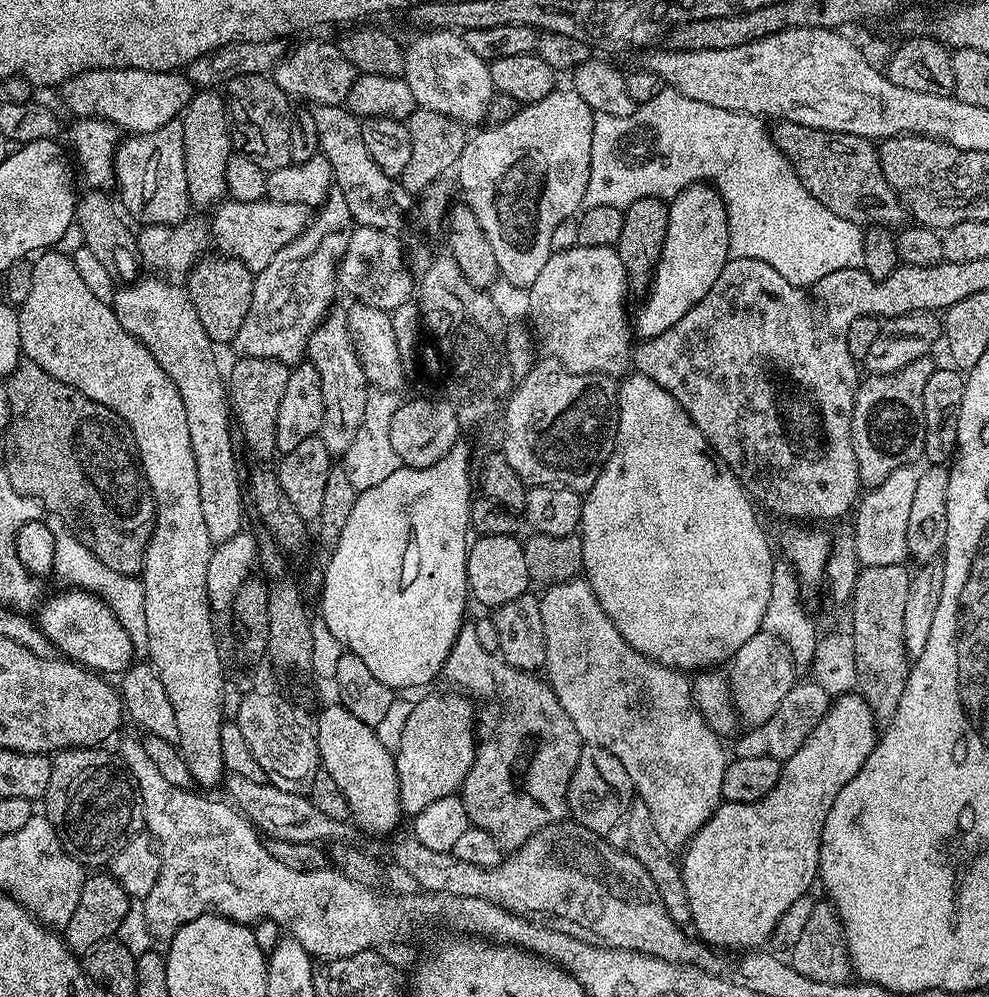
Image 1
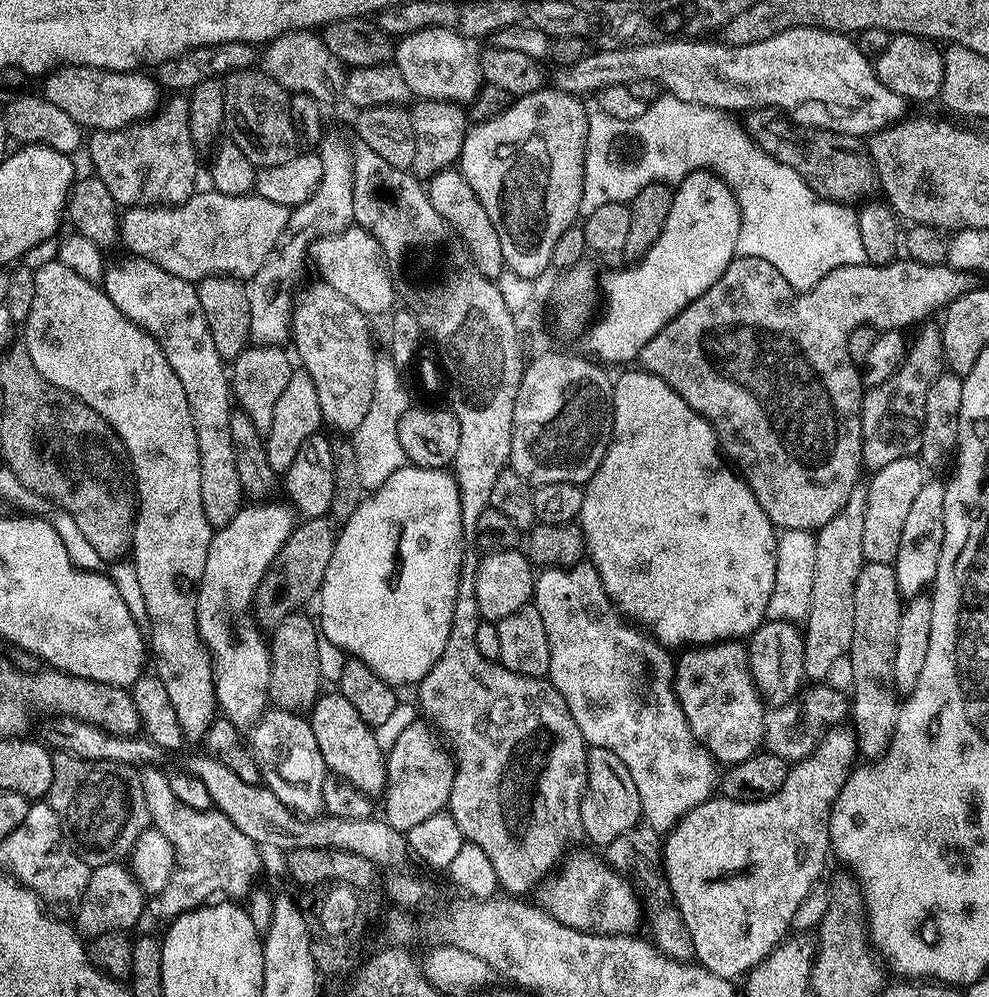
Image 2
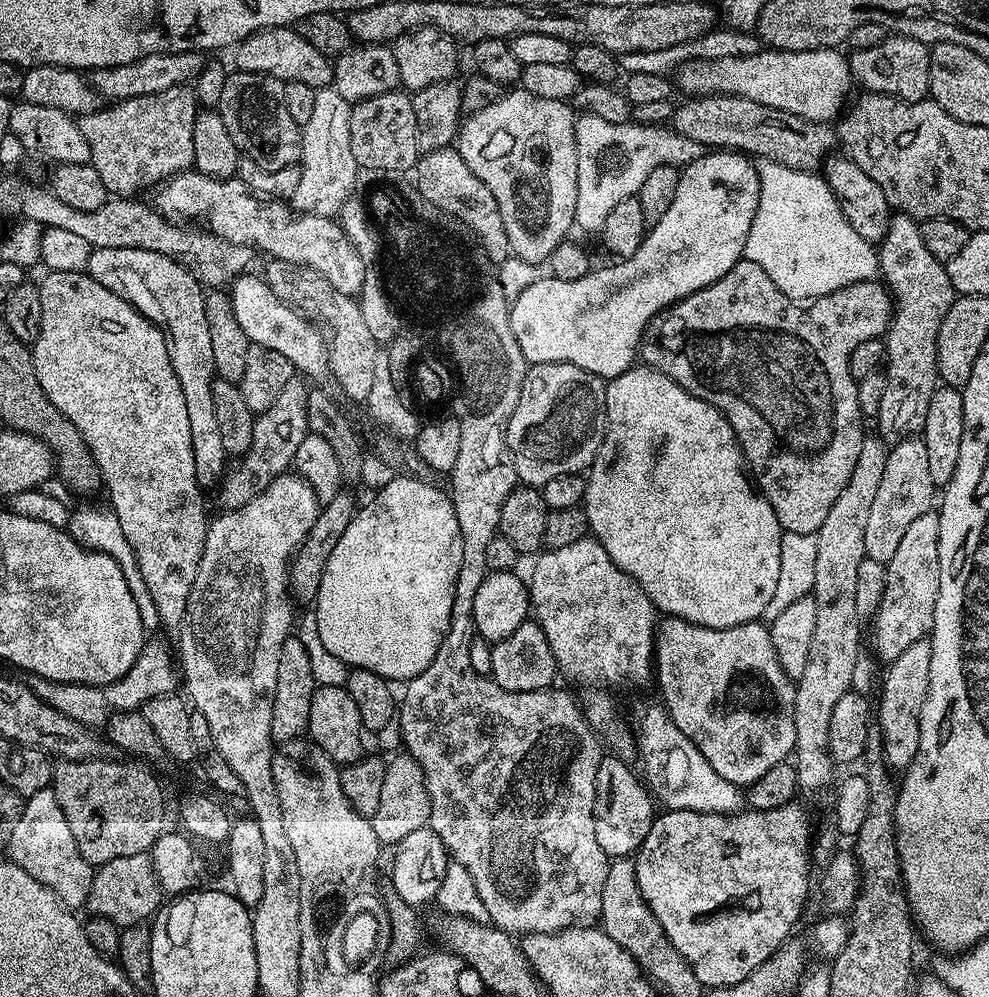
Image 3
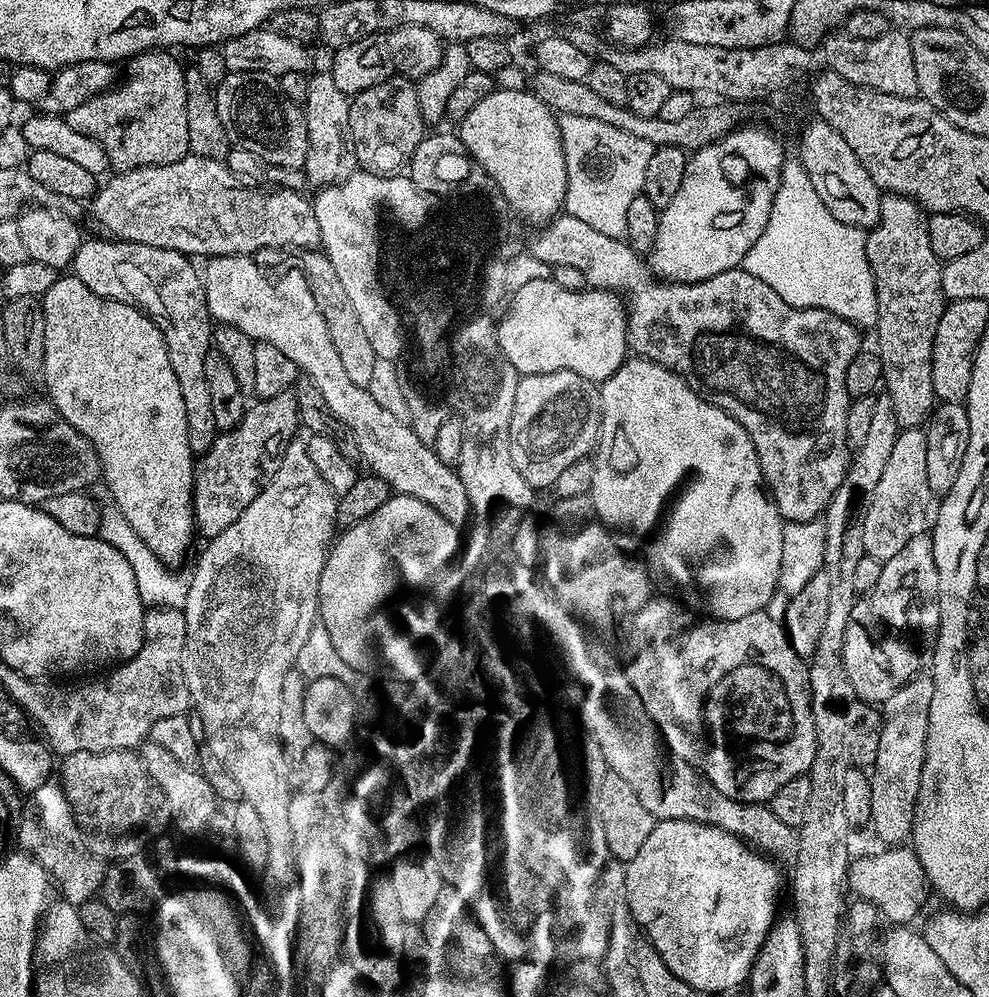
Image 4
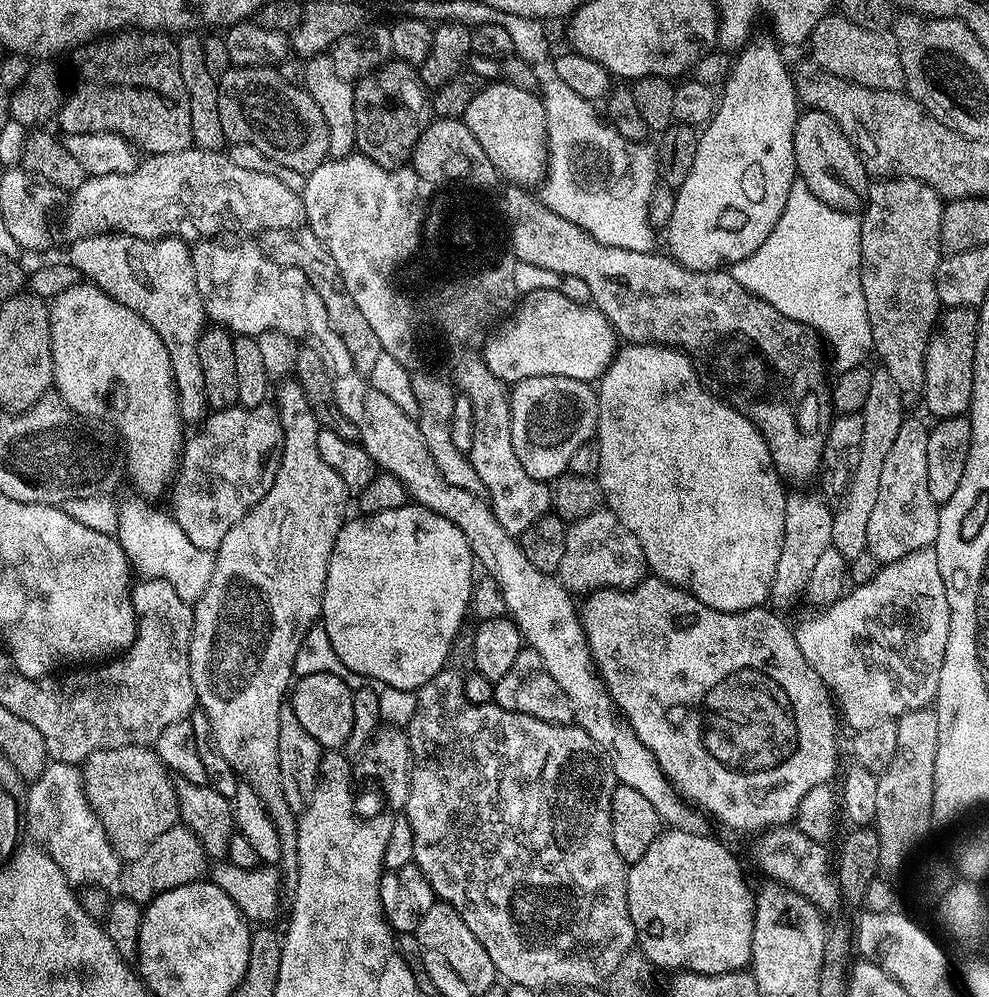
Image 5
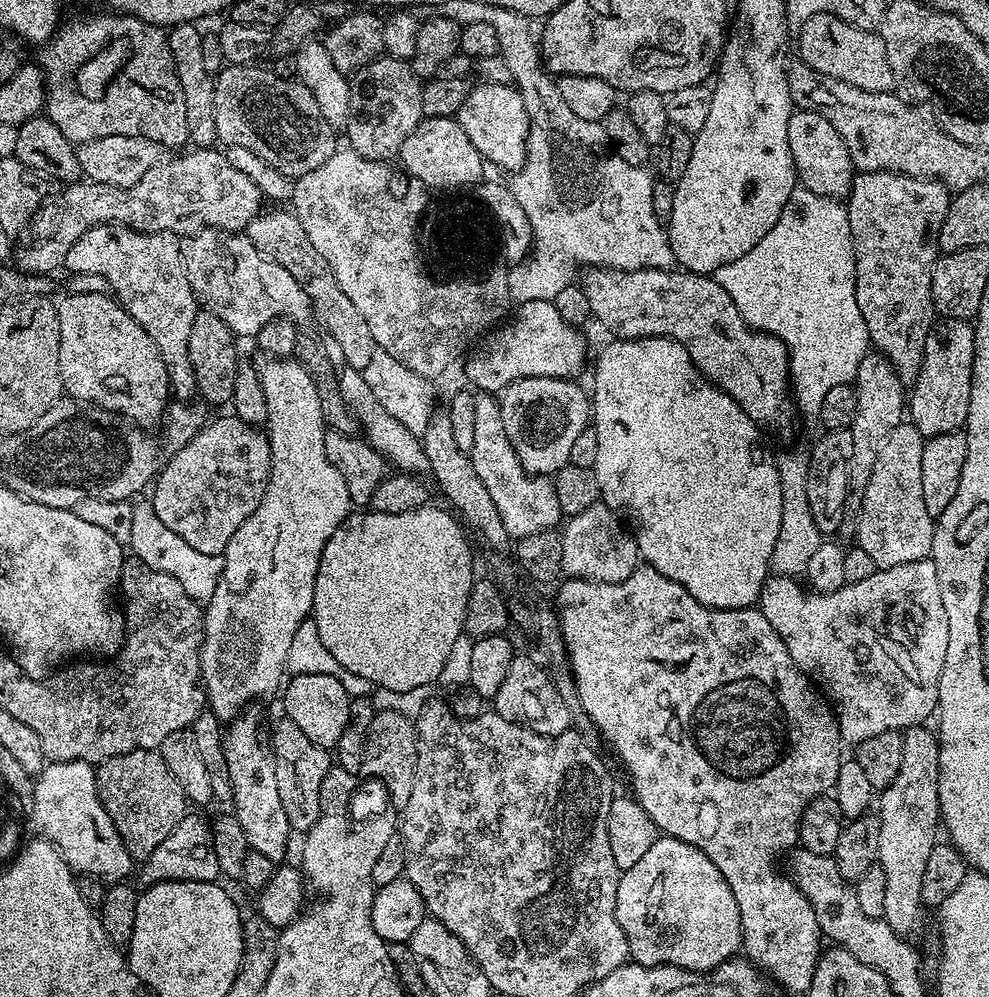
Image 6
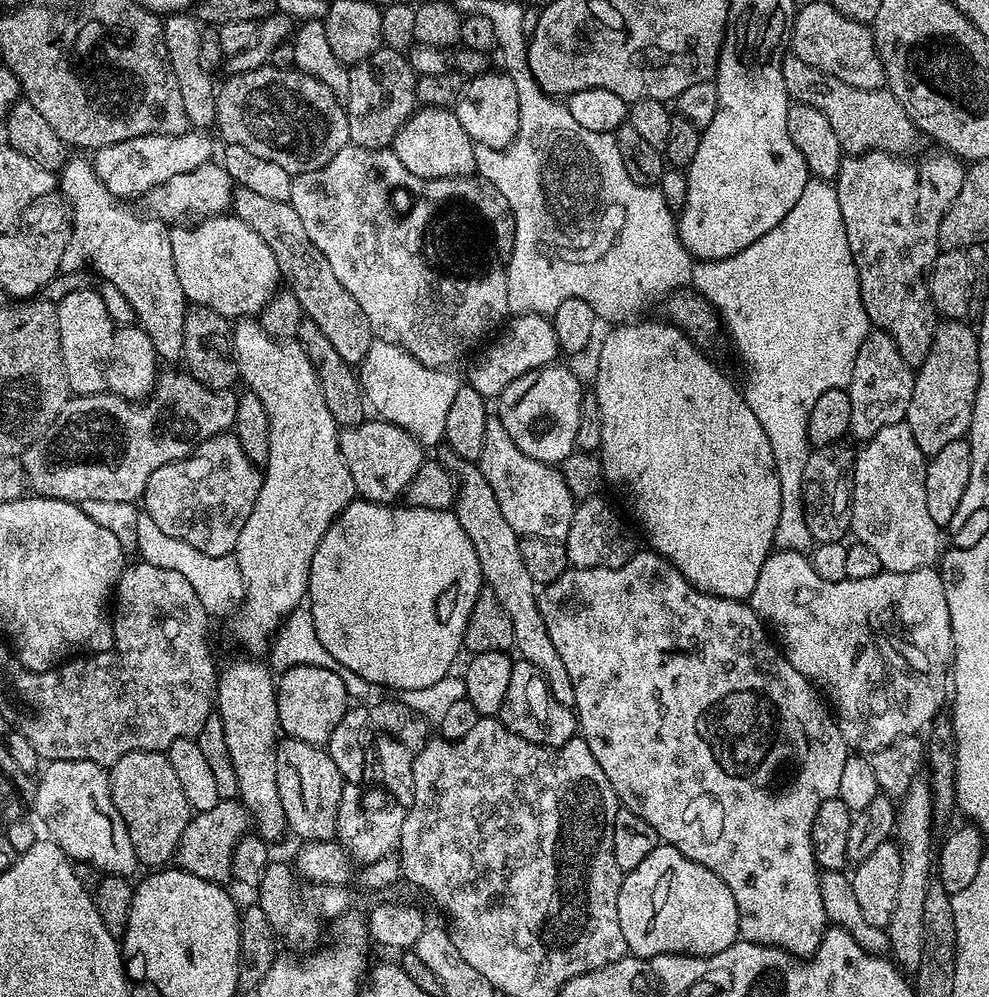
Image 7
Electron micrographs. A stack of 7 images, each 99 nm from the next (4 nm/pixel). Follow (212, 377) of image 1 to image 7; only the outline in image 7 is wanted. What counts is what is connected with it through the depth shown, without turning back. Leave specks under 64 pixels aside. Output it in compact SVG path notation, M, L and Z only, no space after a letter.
M65 159L58 173L58 188L66 197L73 215L70 242L60 259L60 272L88 269L101 281L118 286L133 307L139 327L144 329L156 348L157 357L161 361L179 361L184 355L186 310L190 304L178 283L178 270L174 270L169 225L155 218L143 220L127 212L120 205L123 203L102 186L87 159Z

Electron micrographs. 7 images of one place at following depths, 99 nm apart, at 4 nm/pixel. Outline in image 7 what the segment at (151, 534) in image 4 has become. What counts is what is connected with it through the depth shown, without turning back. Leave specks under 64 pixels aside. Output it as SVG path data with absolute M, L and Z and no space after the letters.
M91 288L66 295L56 304L60 323L62 362L73 393L113 392L139 402L156 387L158 357L150 338L139 326L124 327L111 320L99 291Z

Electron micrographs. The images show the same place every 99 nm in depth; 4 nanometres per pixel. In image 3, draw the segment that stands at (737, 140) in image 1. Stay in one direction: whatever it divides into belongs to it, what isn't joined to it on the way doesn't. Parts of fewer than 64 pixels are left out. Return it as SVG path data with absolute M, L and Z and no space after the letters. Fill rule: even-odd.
M583 114L576 117L574 138L578 154L578 206L576 207L575 227L581 228L584 232L592 232L592 234L599 233L606 218L610 218L610 210L614 210L614 206L618 206L618 202L622 202L622 198L635 196L636 191L642 186L642 182L646 182L646 174L650 174L650 170L667 164L683 166L692 160L697 160L702 154L702 145L686 138L671 127L635 122L615 124L606 122L605 119L597 116ZM773 160L755 161L756 172L760 176L760 201L754 218L766 218L766 240L756 244L746 244L743 259L762 266L762 270L782 290L782 294L797 302L811 302L826 294L834 294L851 284L863 280L876 280L880 271L877 249L862 234L854 234L854 226L846 222L840 204L834 198L830 186L823 175L816 172L790 170Z

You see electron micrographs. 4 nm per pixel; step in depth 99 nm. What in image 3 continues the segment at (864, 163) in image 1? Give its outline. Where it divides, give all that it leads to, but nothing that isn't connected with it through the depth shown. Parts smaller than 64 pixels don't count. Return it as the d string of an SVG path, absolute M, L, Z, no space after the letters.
M693 96L685 99L685 104L675 109L670 121L671 127L686 138L705 146L710 150L735 150L752 158L773 160L782 166L790 166L790 170L816 172L824 161L833 155L837 147L838 137L835 127L819 120L803 120L789 112L774 110L774 106L762 106L762 102L750 102L750 98L741 96Z

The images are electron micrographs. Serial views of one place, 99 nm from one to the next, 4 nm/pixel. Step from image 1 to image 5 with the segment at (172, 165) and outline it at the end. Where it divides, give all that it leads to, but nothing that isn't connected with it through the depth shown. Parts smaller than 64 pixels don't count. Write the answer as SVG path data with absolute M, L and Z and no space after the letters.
M125 30L89 43L83 52L84 61L80 64L80 76L84 81L73 92L71 89L58 113L61 133L64 136L87 132L116 132L144 154L181 152L192 144L190 98L186 94L186 85L182 82L178 66L176 40L171 35Z

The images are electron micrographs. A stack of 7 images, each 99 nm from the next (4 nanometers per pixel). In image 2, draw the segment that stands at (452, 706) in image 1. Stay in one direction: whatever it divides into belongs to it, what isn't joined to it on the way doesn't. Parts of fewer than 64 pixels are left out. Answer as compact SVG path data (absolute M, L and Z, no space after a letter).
M417 722L402 730L398 742L394 742L386 754L382 819L394 830L407 834L414 826L418 826L418 822L426 822L426 818L447 809L456 767L449 753L438 740L436 745L435 739L437 737L423 723Z

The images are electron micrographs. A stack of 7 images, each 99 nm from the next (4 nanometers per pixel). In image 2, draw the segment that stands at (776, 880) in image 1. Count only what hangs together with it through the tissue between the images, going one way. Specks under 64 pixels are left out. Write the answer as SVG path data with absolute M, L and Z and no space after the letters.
M841 726L832 729L821 739L817 748L803 760L797 760L788 769L786 782L782 782L782 790L765 800L758 802L734 802L723 798L713 798L702 802L694 810L690 810L681 820L672 827L672 831L667 833L662 840L662 871L664 878L668 882L668 888L672 891L672 900L680 912L682 922L692 939L692 945L696 951L695 959L700 967L710 974L718 974L718 978L726 978L735 981L736 976L743 977L752 971L757 964L776 949L776 945L789 935L792 928L792 919L798 906L810 894L813 887L818 884L820 875L824 872L824 863L830 860L830 845L832 839L828 831L830 830L830 814L836 807L838 794L846 786L846 782L852 775L852 769L857 763L858 753L856 751L855 735L847 727Z

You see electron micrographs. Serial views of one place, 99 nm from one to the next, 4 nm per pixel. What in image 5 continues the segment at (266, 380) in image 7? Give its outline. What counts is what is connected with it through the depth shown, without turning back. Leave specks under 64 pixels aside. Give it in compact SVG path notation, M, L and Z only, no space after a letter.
M289 378L275 389L274 403L284 431L284 445L282 446L282 462L278 466L278 474L274 478L274 486L266 490L266 494L247 512L237 524L230 529L230 534L222 538L222 546L218 546L214 553L212 562L212 573L210 574L206 590L194 602L192 610L192 637L188 647L188 661L190 662L190 678L194 682L196 691L196 702L199 711L204 713L208 719L208 731L212 737L214 747L226 762L236 771L237 776L247 787L258 794L258 798L264 803L264 809L268 812L274 824L274 830L278 832L280 843L280 862L278 871L281 877L294 878L298 874L298 830L296 829L297 813L290 810L290 802L286 802L286 794L282 794L282 778L278 770L278 718L280 717L280 706L285 703L290 692L290 685L294 680L294 658L298 658L298 650L311 630L313 624L321 619L324 611L324 587L326 586L326 574L328 573L328 556L332 553L334 542L338 538L338 530L343 526L348 508L350 493L348 487L322 462L318 454L318 434L321 430L321 423L316 419L314 410L306 398L302 386L297 384L295 379Z

